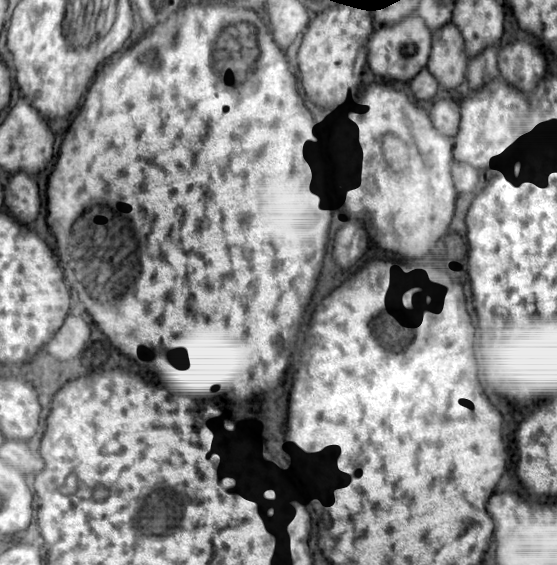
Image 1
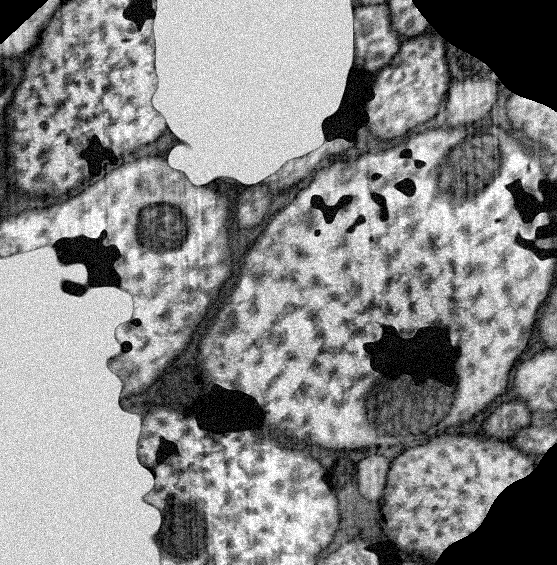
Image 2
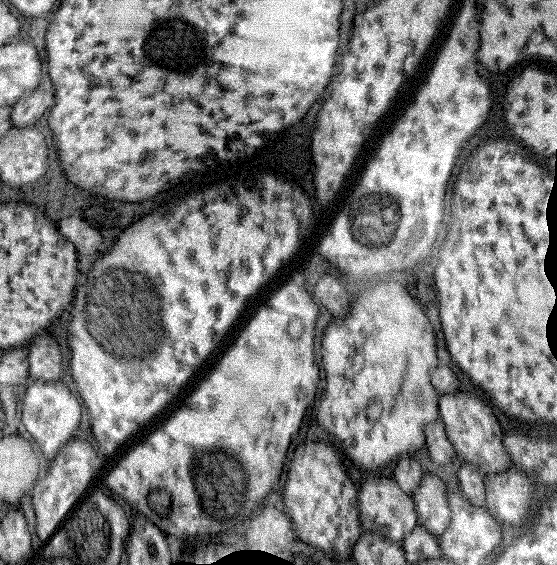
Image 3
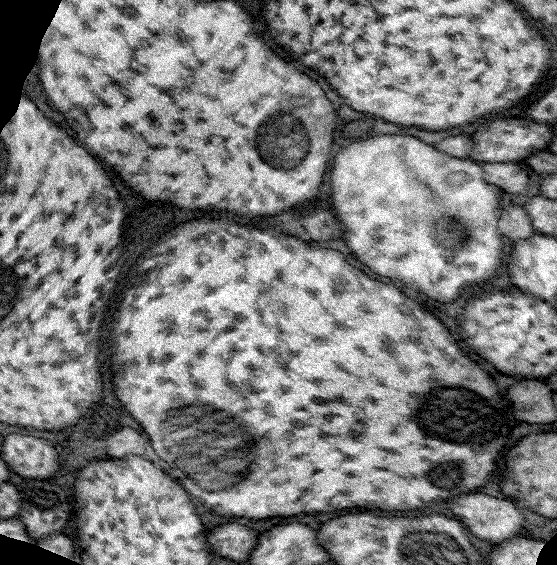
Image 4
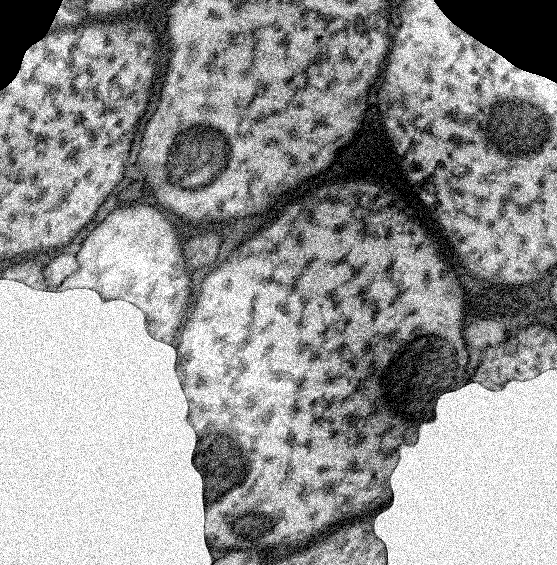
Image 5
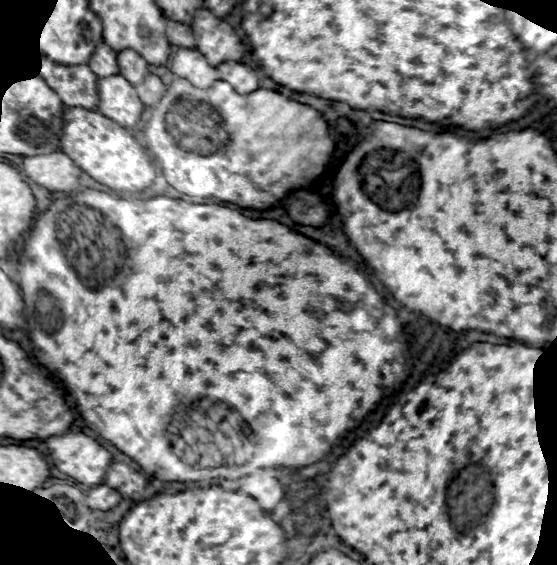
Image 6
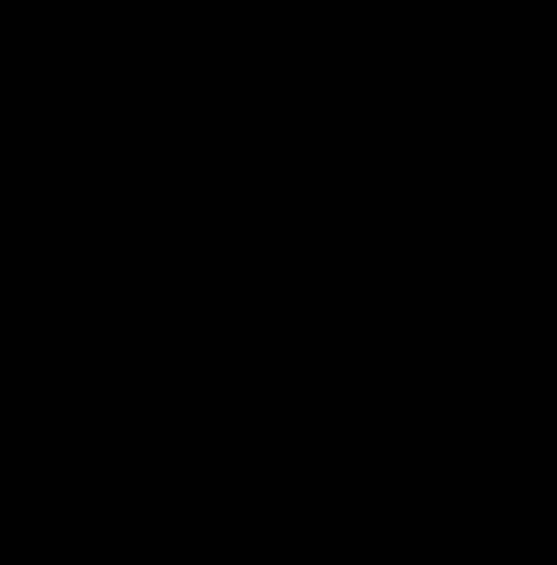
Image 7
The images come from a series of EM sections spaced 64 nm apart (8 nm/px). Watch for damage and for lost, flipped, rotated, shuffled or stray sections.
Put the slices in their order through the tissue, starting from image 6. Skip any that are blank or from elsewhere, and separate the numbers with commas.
6, 5, 4, 3, 2, 1

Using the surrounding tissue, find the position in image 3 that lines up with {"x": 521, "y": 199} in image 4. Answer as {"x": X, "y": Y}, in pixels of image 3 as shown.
{"x": 430, "y": 469}

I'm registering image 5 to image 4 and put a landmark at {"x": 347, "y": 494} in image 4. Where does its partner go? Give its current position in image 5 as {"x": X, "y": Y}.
{"x": 346, "y": 509}

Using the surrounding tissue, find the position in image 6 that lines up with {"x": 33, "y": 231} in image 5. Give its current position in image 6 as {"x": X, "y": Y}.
{"x": 271, "y": 42}

